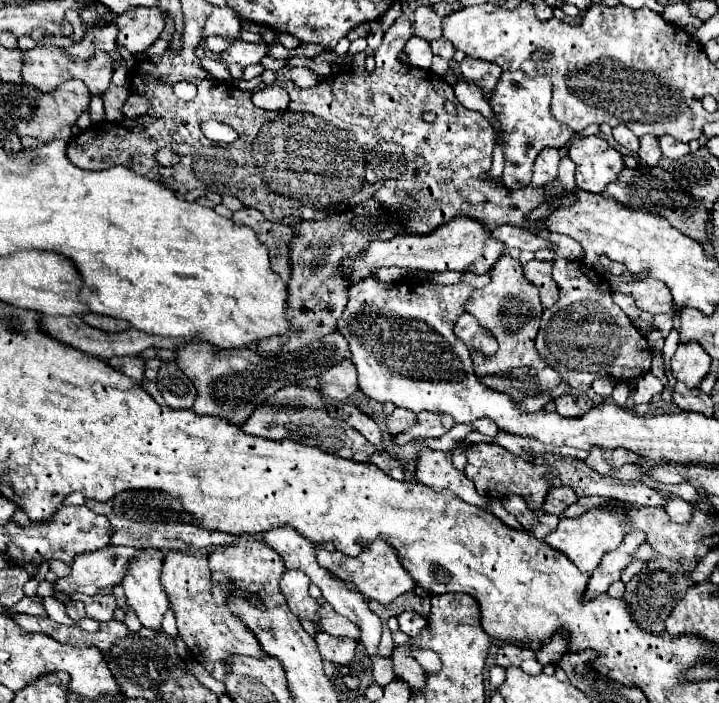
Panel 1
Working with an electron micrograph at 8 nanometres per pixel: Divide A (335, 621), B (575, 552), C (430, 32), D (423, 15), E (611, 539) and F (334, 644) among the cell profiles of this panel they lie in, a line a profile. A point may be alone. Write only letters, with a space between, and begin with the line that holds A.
A
B E
C D
F

